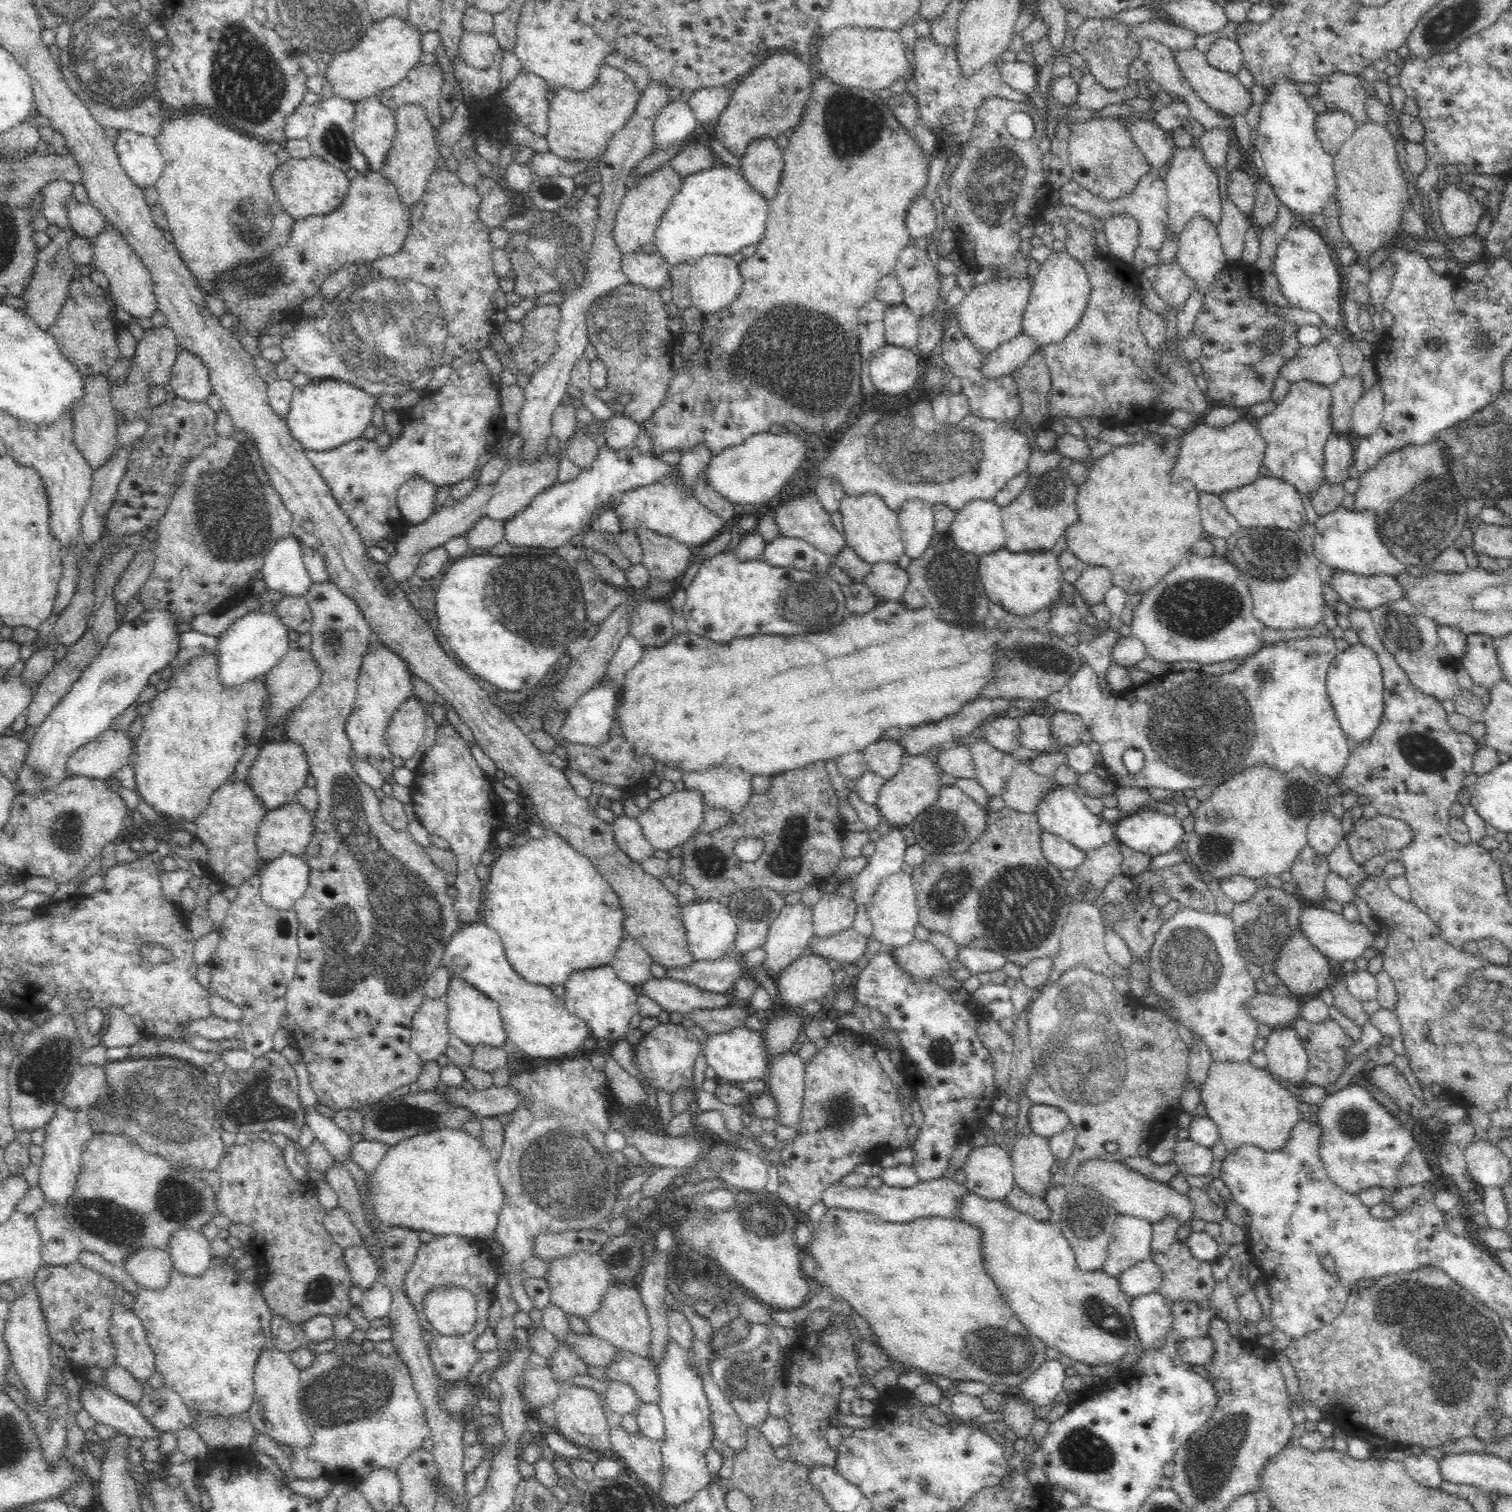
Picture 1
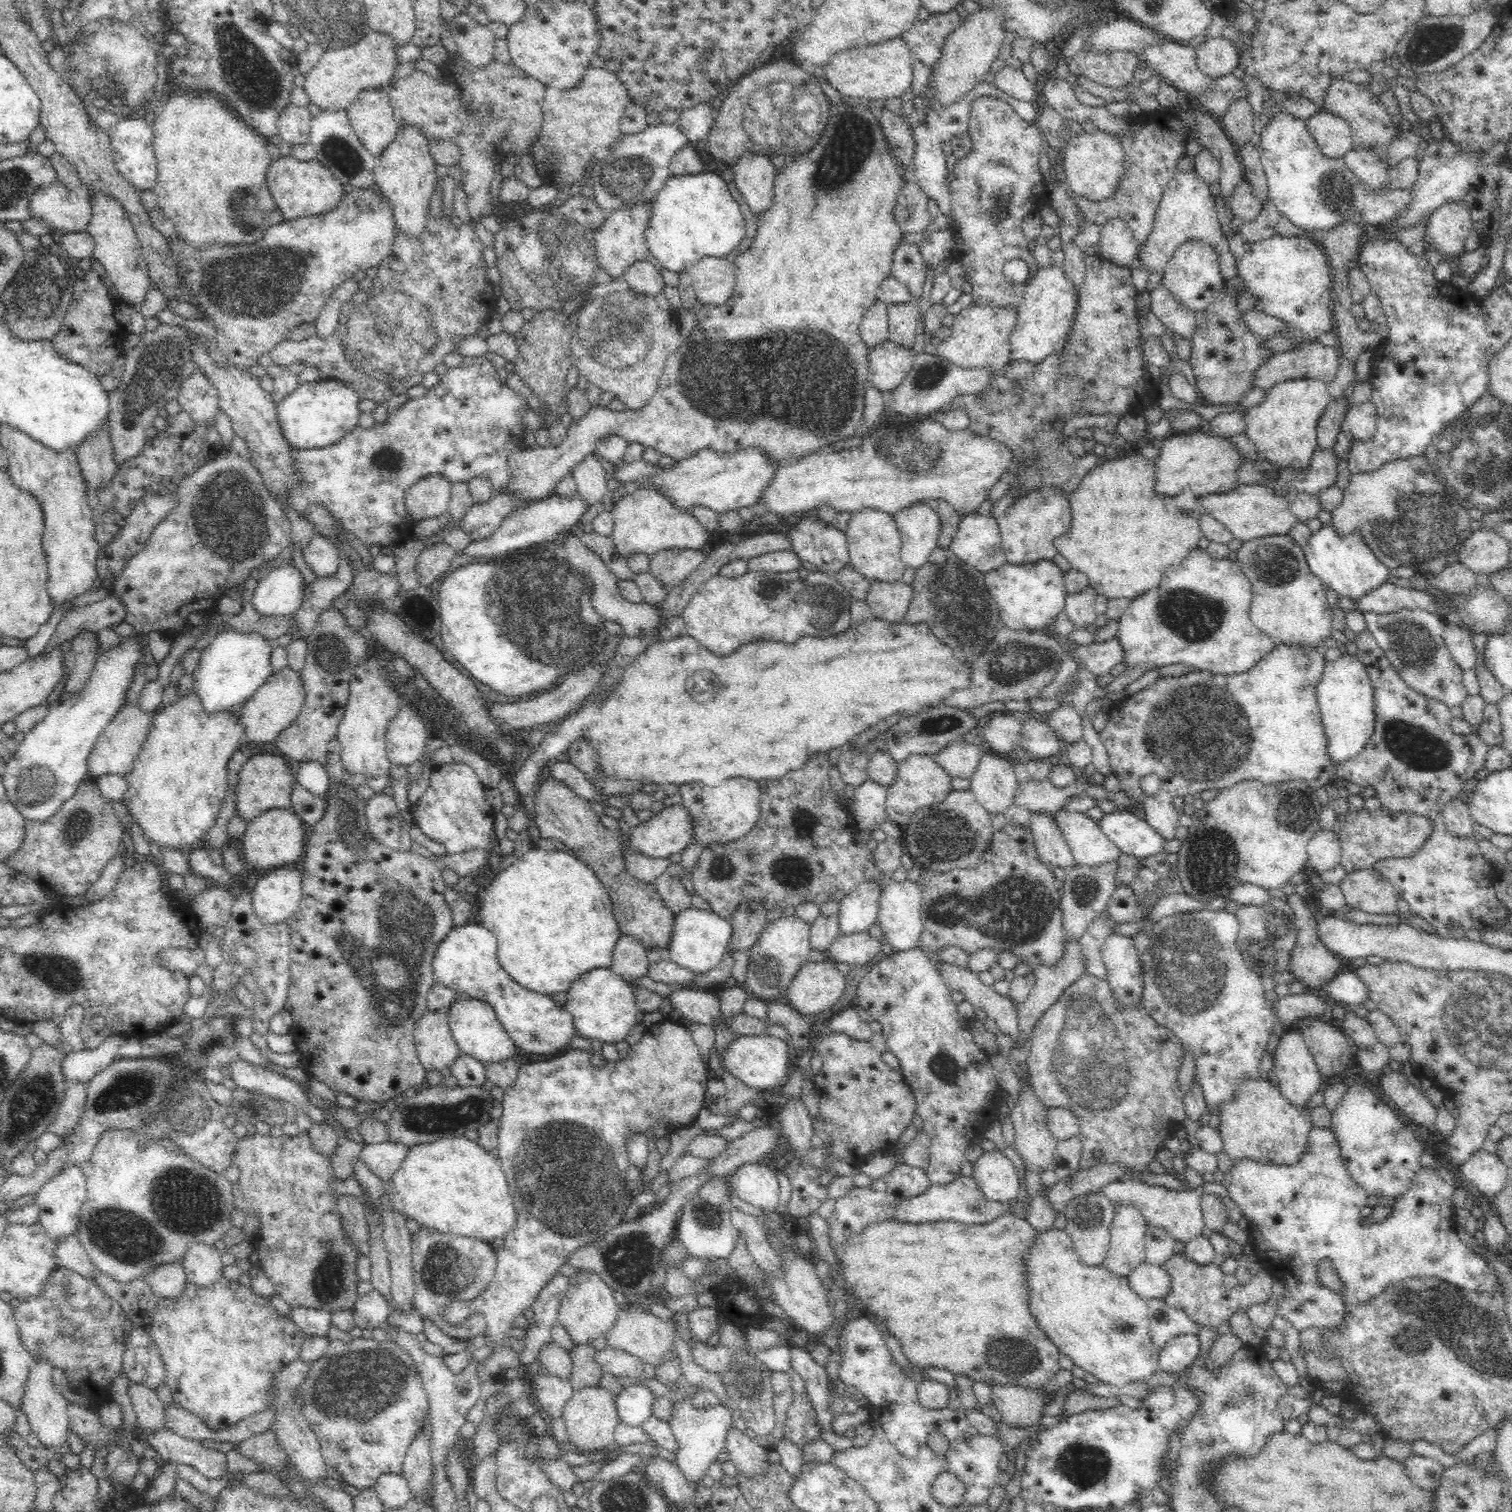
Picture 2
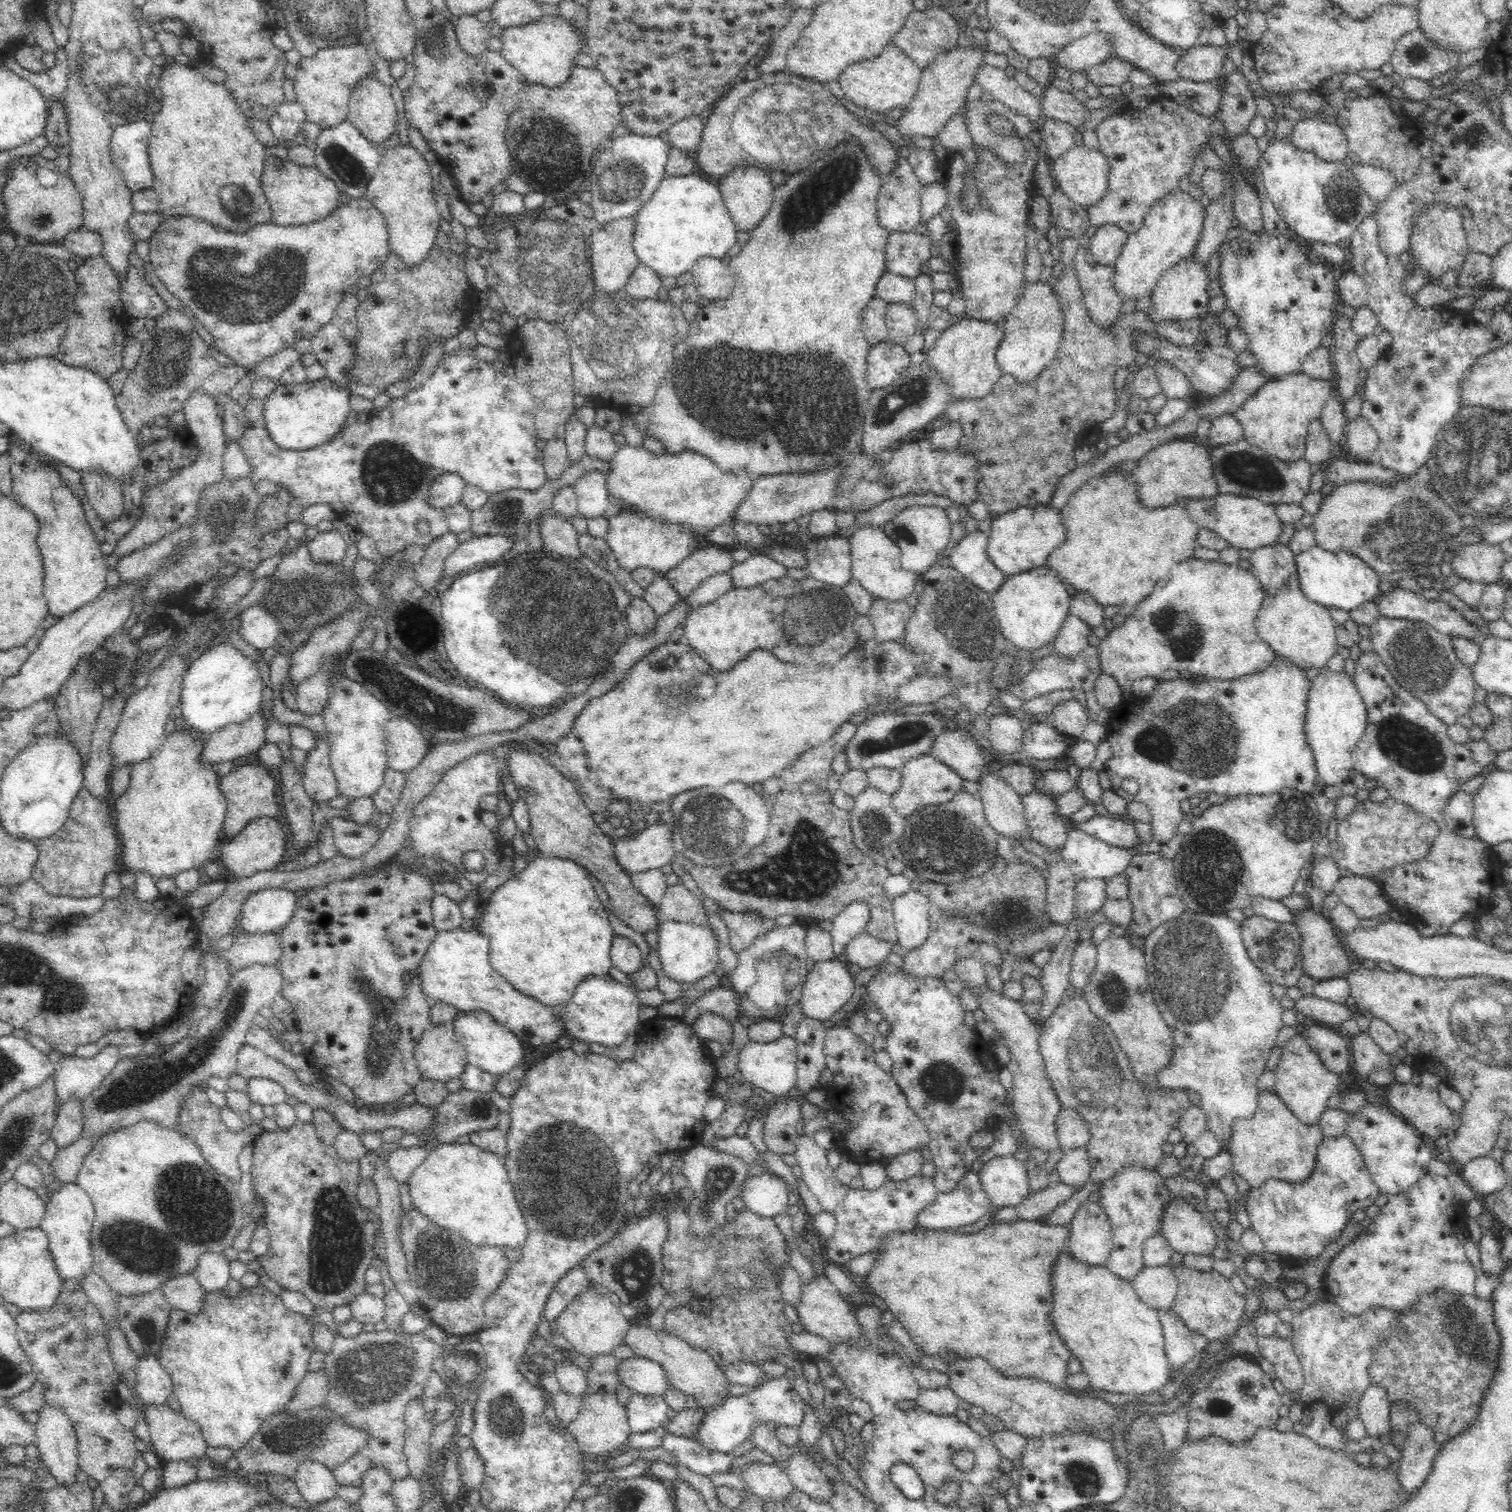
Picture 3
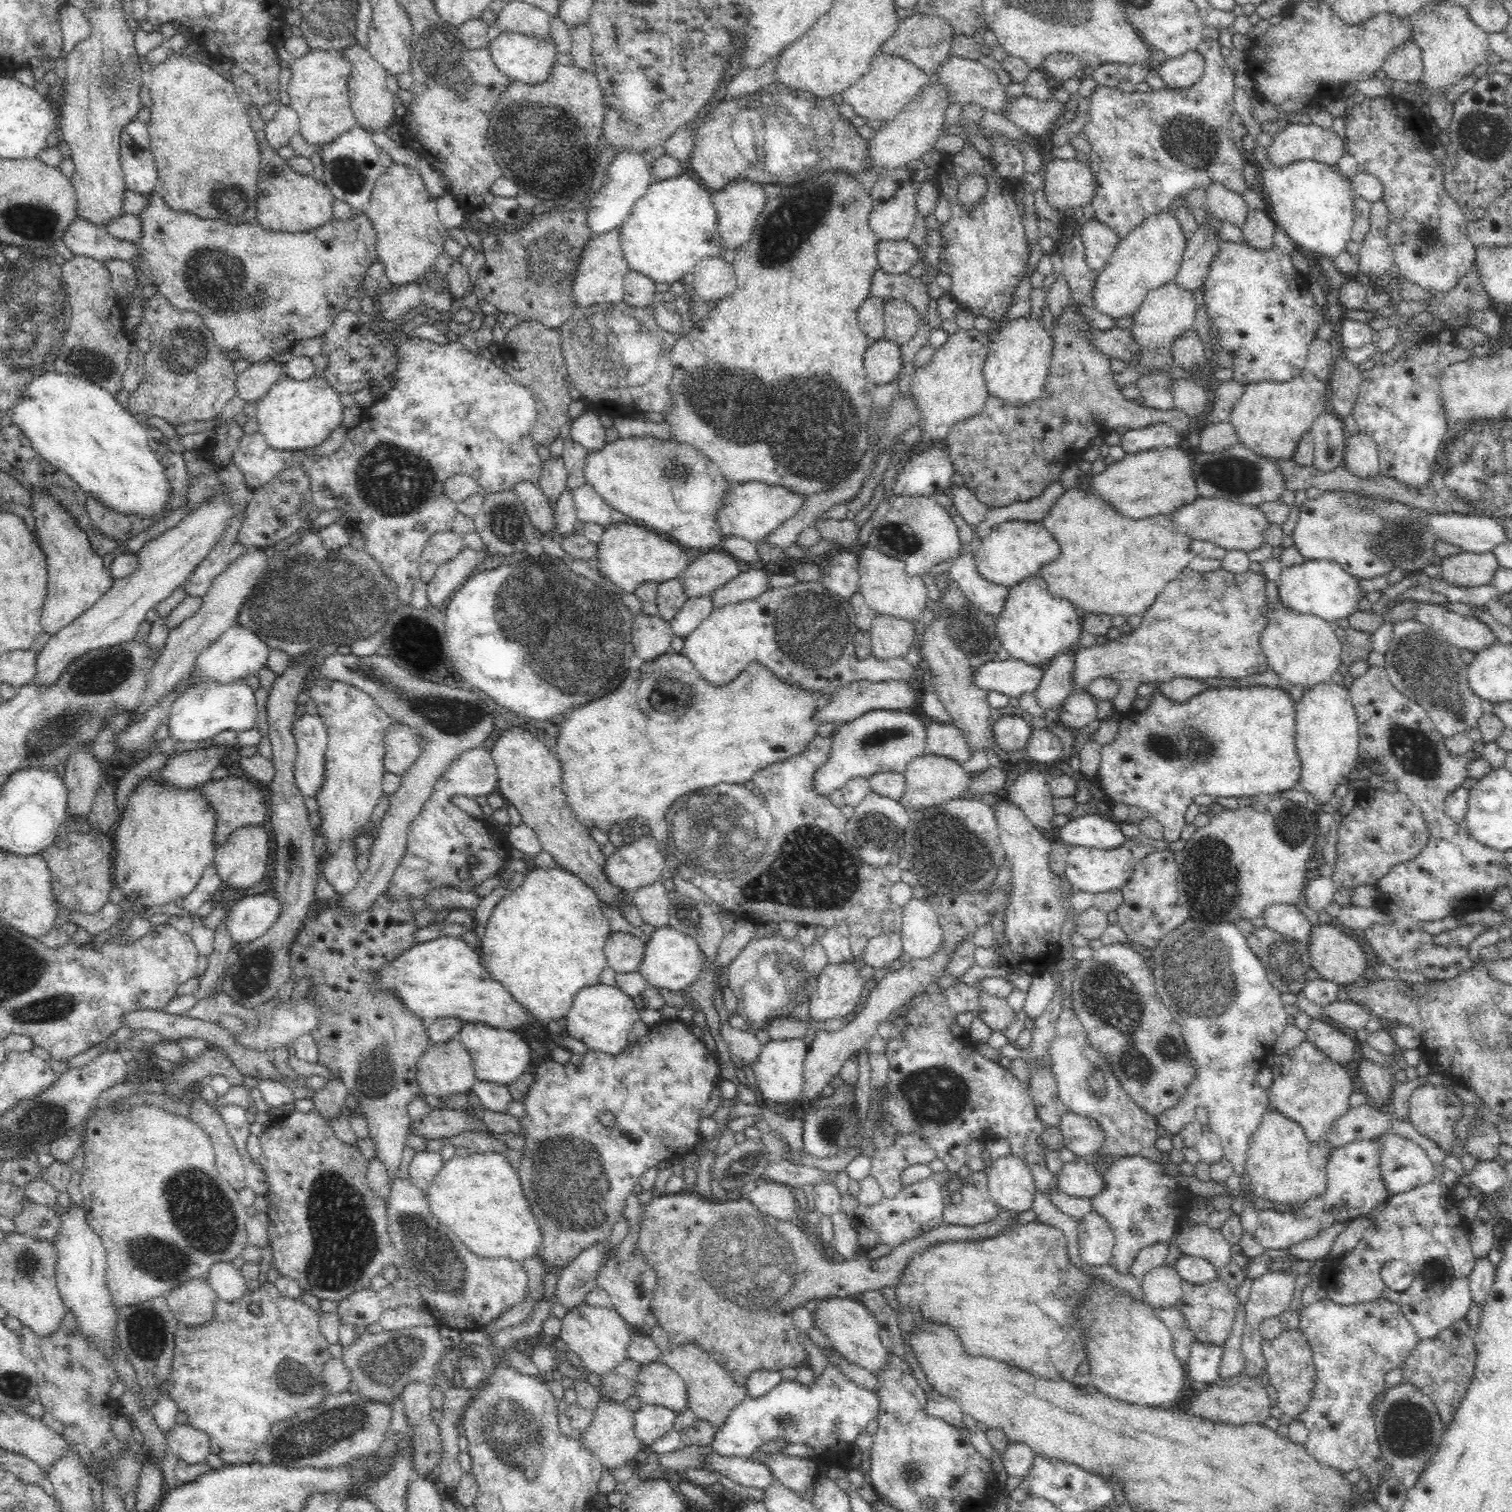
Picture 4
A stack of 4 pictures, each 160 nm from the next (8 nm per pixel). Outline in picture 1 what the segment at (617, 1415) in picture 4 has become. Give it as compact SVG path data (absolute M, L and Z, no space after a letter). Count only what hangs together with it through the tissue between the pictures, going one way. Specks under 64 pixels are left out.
M568 1385L562 1389L552 1408L557 1417L556 1430L564 1439L576 1444L581 1449L587 1449L600 1455L600 1459L616 1457L611 1444L611 1428L607 1424L603 1405L594 1390L586 1388L586 1386Z

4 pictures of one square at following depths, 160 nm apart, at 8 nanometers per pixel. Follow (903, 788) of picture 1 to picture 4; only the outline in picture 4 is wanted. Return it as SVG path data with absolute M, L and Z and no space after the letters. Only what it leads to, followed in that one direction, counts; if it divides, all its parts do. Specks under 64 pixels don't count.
M928 754L911 760L903 774L905 775L905 790L899 801L910 811L938 806L946 801L961 798L973 777L964 771L964 767L954 759Z

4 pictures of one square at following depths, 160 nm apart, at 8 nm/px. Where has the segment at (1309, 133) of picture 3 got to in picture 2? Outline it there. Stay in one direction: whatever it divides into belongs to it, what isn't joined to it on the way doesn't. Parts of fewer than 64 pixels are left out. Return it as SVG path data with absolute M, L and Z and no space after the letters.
M1319 110L1305 123L1324 156L1343 158L1353 148L1353 134L1345 118Z

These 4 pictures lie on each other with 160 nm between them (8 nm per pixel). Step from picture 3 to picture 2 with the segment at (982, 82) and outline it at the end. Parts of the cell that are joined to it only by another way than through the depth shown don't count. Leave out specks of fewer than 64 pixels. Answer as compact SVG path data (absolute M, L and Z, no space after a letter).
M1006 64L1004 68L994 73L991 81L996 84L998 89L1011 97L1026 100L1033 104L1037 102L1038 93L1034 91L1035 86L1025 78L1022 68L1016 70Z

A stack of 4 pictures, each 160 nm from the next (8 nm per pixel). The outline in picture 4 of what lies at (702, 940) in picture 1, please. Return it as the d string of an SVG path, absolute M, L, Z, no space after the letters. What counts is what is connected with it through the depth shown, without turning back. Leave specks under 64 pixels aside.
M670 926L656 928L650 940L645 943L645 954L639 968L640 975L646 979L648 985L654 988L681 991L692 985L700 975L706 956L696 943L696 939L674 930Z

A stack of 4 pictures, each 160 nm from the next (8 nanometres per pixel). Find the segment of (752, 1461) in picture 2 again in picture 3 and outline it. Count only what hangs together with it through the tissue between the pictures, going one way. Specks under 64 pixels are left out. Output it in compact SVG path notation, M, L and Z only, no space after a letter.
M750 1463L740 1475L753 1496L772 1502L784 1502L788 1500L792 1492L792 1483L786 1471L776 1464Z

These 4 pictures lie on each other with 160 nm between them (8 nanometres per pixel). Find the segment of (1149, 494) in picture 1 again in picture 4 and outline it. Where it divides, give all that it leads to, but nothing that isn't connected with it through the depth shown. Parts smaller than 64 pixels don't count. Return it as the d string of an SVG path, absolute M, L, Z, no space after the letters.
M1076 470L1062 471L1059 478L1064 485L1064 494L1051 506L1048 514L1041 520L1047 531L1054 537L1060 547L1056 560L1042 566L1037 576L1046 581L1048 592L1052 596L1065 598L1075 607L1092 614L1106 616L1142 615L1156 600L1162 586L1178 575L1195 557L1190 552L1192 540L1187 537L1182 526L1176 524L1171 514L1158 514L1148 518L1134 520L1114 510L1114 507L1098 497L1096 491L1077 487L1073 480Z

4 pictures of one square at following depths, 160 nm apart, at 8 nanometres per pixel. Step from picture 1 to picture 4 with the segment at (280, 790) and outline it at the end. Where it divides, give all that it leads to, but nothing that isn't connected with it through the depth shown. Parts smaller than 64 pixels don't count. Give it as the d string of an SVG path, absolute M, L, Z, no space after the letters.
M234 775L221 780L210 779L205 783L197 786L197 790L201 792L210 806L216 813L216 828L214 831L215 846L224 844L226 839L243 826L258 826L262 825L268 810L266 809L266 787L260 785L258 782L252 780L244 781L242 778L236 778Z

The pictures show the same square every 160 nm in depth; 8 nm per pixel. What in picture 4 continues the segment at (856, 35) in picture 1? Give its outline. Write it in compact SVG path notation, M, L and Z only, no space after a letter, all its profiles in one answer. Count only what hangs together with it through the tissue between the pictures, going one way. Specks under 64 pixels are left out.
M881 50L874 54L870 68L854 85L841 92L843 101L852 106L854 112L862 118L881 120L883 123L892 120L902 112L906 104L916 100L918 92L929 85L931 77L920 71L915 64L895 54L884 54Z

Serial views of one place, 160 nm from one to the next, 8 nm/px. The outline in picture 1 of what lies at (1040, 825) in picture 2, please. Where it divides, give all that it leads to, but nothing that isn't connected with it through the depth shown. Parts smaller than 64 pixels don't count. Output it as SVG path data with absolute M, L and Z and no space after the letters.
M1044 829L1041 834L1041 849L1046 860L1060 870L1075 869L1084 862L1086 856L1084 851L1071 842Z

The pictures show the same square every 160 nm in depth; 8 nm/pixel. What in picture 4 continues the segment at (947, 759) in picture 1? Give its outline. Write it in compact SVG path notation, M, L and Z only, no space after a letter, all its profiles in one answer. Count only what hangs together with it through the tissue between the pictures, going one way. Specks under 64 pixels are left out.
M930 722L925 726L927 746L924 752L928 755L946 756L960 763L967 762L972 756L962 731L949 723Z

